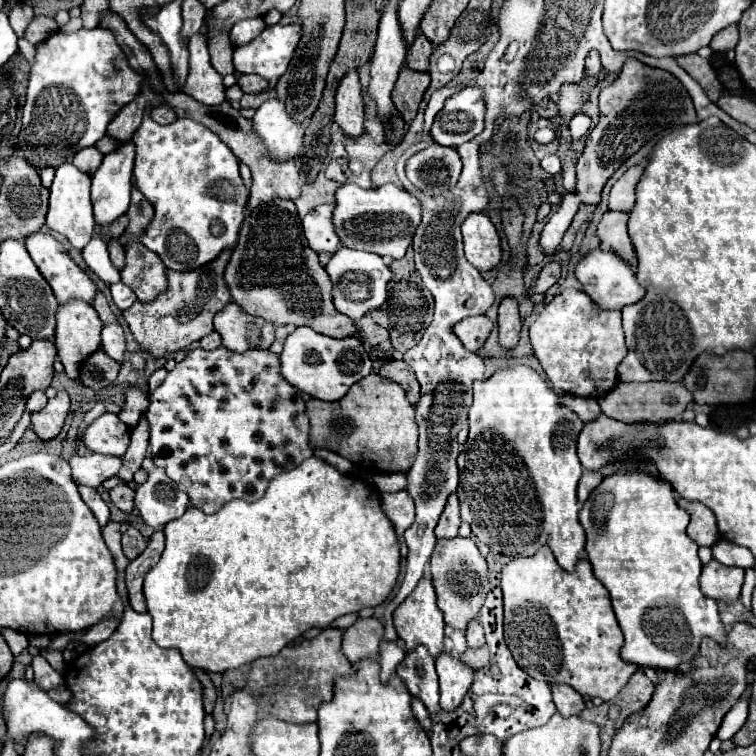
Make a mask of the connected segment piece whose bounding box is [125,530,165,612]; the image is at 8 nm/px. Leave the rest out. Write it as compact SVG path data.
M155 532L149 540L149 546L141 556L137 556L133 562L129 562L125 570L125 582L129 592L129 602L135 612L147 612L145 596L143 596L143 576L155 566L155 562L161 558L165 548L165 536L163 532Z

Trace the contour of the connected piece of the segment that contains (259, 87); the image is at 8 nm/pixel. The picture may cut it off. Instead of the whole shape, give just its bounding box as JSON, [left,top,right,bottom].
[237,74,269,94]

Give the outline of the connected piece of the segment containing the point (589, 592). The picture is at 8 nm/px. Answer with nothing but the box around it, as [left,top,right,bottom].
[501,546,639,702]

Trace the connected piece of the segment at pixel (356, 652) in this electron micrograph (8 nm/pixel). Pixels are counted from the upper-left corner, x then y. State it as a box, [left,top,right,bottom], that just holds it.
[343,618,383,664]

